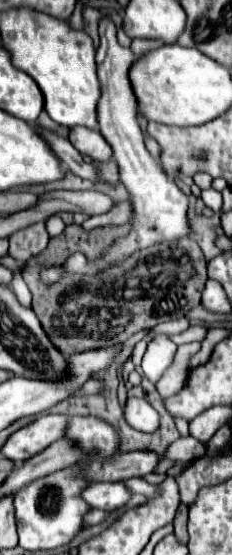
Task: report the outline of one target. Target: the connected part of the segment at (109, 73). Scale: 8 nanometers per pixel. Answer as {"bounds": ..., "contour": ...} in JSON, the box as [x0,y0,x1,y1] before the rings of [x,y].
{"bounds":[65,19,187,273],"contour":[[[105,19],[99,27],[101,45],[97,49],[97,77],[101,83],[101,97],[99,97],[99,133],[105,137],[105,141],[113,149],[113,157],[119,165],[121,183],[129,189],[131,201],[135,207],[135,221],[133,229],[127,237],[117,239],[107,255],[95,263],[89,263],[83,253],[75,253],[67,265],[65,271],[77,271],[77,273],[95,273],[101,267],[107,267],[111,263],[119,263],[125,257],[129,257],[133,251],[155,245],[159,241],[167,239],[179,239],[187,237],[187,195],[179,191],[173,179],[169,179],[161,165],[149,155],[143,143],[143,133],[137,123],[137,99],[133,95],[131,83],[129,83],[129,67],[135,61],[135,55],[121,47],[115,37],[115,25]]]}

